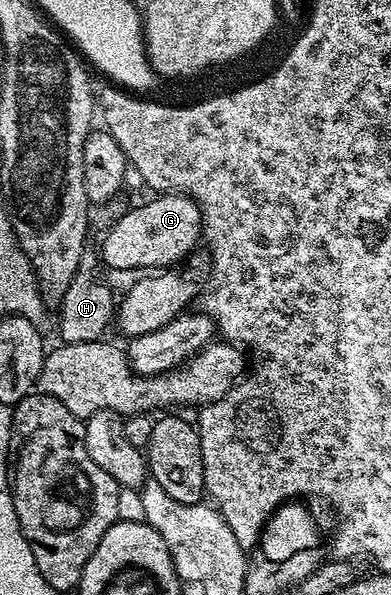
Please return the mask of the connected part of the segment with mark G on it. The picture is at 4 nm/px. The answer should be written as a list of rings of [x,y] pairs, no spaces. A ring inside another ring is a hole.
[[[157,194],[146,204],[138,208],[130,207],[125,215],[108,225],[105,241],[99,247],[99,260],[106,269],[118,268],[121,272],[129,272],[132,268],[141,270],[165,270],[170,266],[177,266],[181,259],[196,246],[197,240],[202,239],[201,211],[191,196],[184,194]]]

